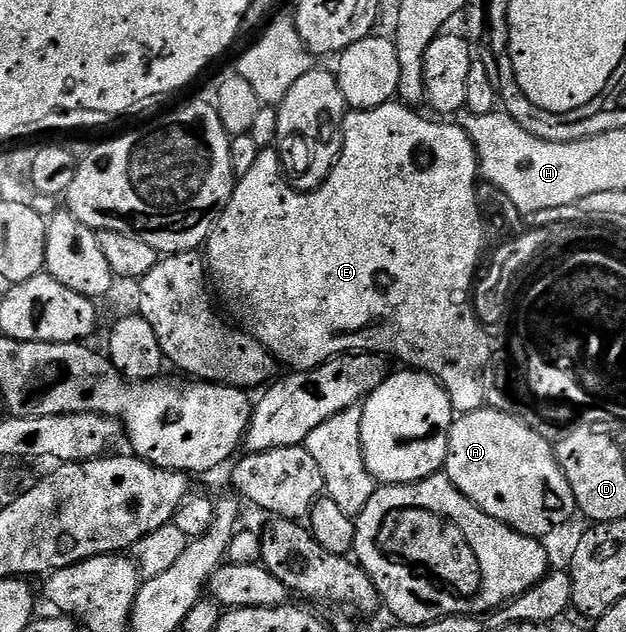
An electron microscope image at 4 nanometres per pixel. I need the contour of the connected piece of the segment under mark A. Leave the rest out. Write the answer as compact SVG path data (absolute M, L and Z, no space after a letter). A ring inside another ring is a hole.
M499 409L488 410L460 415L453 422L448 431L447 477L471 503L477 503L490 517L524 535L545 537L577 514L574 493L562 473L553 444L527 422L524 424L523 418L516 418L510 412Z

